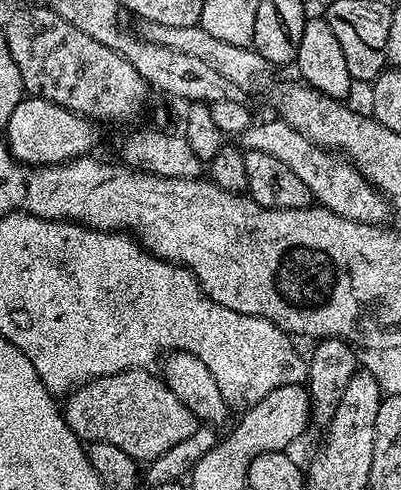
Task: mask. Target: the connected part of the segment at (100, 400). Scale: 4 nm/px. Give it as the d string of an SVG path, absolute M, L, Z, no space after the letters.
M135 368L101 374L70 391L64 402L64 417L77 438L83 443L116 444L139 463L149 464L156 456L164 456L168 448L192 436L200 423L189 408L166 386L157 373Z

